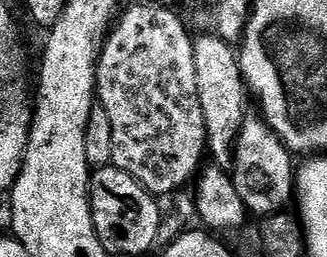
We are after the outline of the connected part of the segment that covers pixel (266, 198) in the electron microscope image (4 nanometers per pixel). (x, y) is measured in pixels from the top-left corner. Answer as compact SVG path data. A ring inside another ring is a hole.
M260 117L246 118L233 150L231 174L245 210L254 216L268 217L284 212L295 199L294 156L282 145L281 138Z

